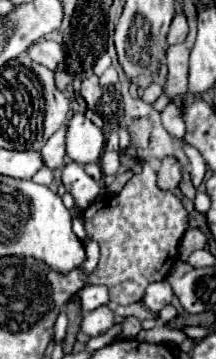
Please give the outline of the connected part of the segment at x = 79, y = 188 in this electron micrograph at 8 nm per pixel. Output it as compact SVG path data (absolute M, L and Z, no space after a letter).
M71 162L65 166L63 184L81 210L85 210L93 202L97 202L101 196L101 186L77 162Z

